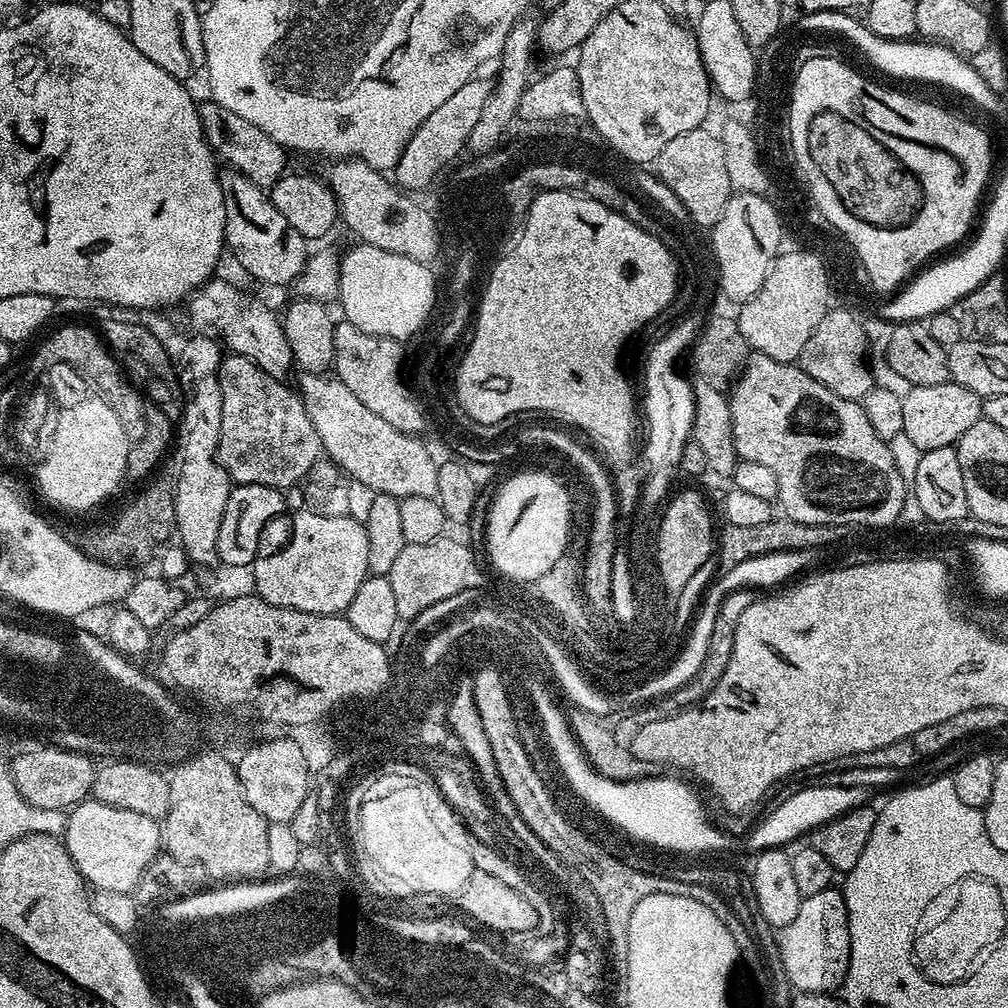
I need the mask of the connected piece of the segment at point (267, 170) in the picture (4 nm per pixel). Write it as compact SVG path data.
M205 99L205 104L199 105L200 129L204 132L204 141L211 146L213 153L221 161L224 160L229 169L250 178L260 188L270 190L285 175L289 153L283 144L274 142L266 130L258 130L254 122L246 122L246 118L238 118L238 114L230 114L226 106L216 103L215 100Z

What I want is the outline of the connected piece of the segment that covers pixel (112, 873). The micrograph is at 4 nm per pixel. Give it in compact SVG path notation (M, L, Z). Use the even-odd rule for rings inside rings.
M89 798L67 813L62 839L70 858L93 889L131 893L146 866L161 851L162 828L157 821L146 818L146 814L118 810Z

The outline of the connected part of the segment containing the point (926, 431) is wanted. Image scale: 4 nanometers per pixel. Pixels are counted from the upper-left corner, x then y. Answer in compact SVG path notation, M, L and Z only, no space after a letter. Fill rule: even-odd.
M939 384L938 386L918 386L904 396L902 402L902 426L906 438L914 442L921 452L951 448L957 440L982 419L982 398L961 384Z

